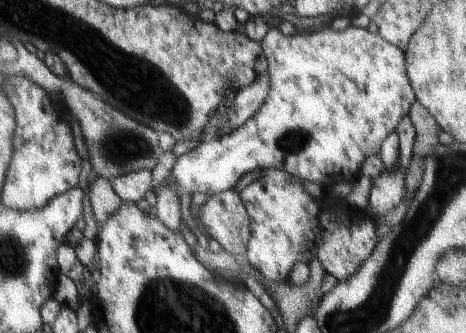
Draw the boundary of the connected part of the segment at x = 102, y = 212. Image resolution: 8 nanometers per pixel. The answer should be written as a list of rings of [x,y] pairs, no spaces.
[[[102,177],[92,179],[87,192],[99,231],[103,222],[107,221],[107,218],[111,217],[111,214],[124,202],[113,191],[110,181]]]

